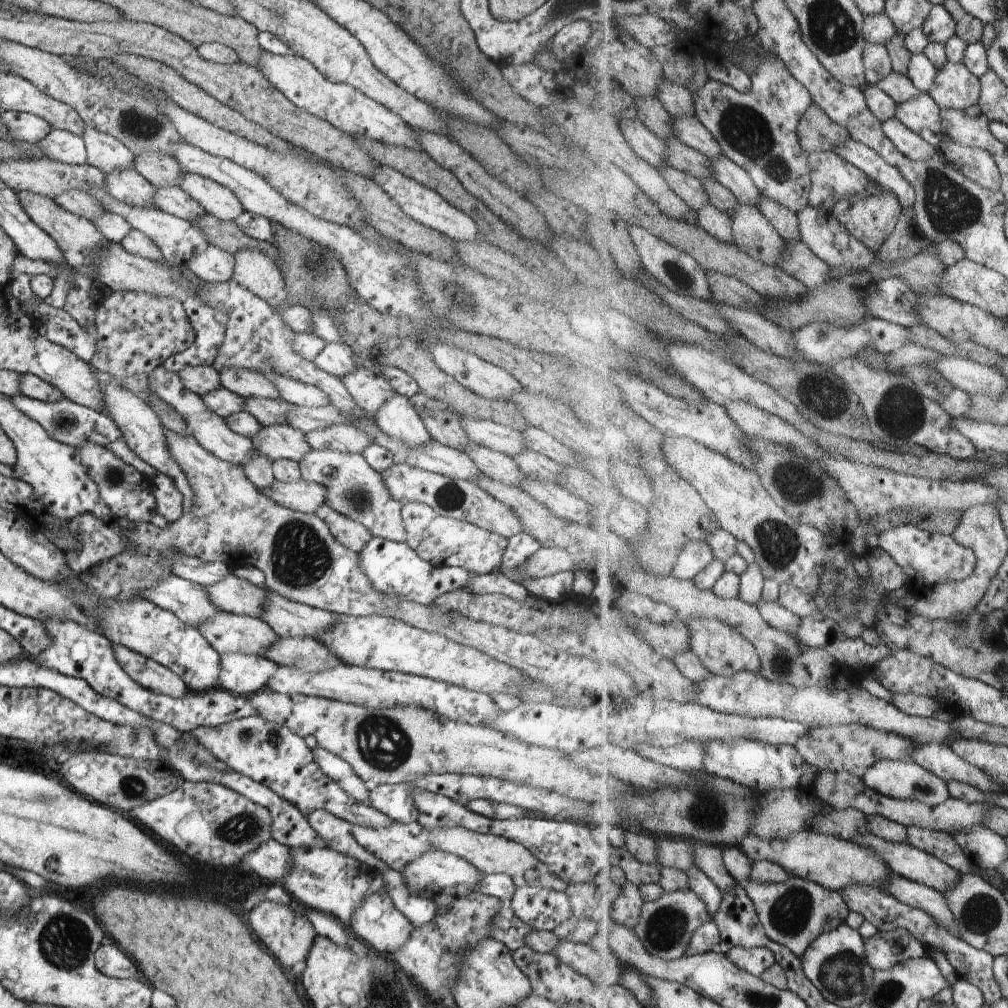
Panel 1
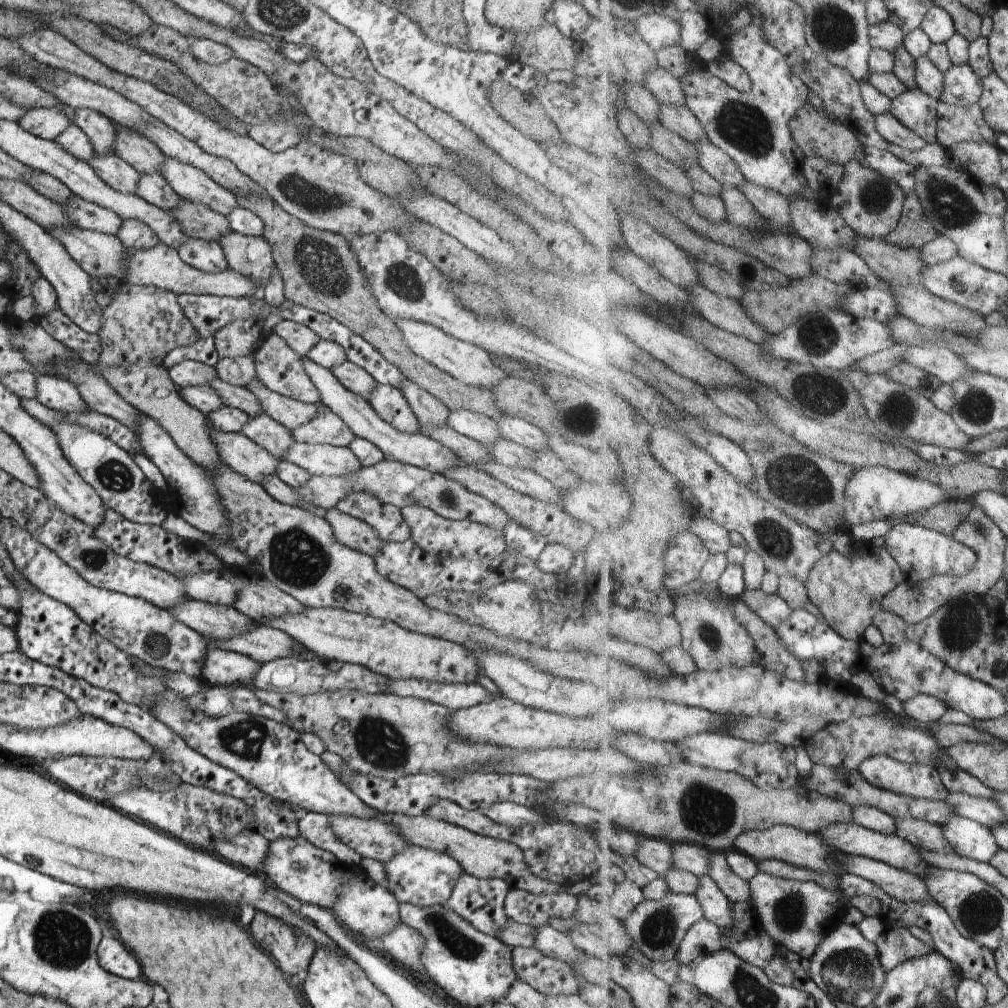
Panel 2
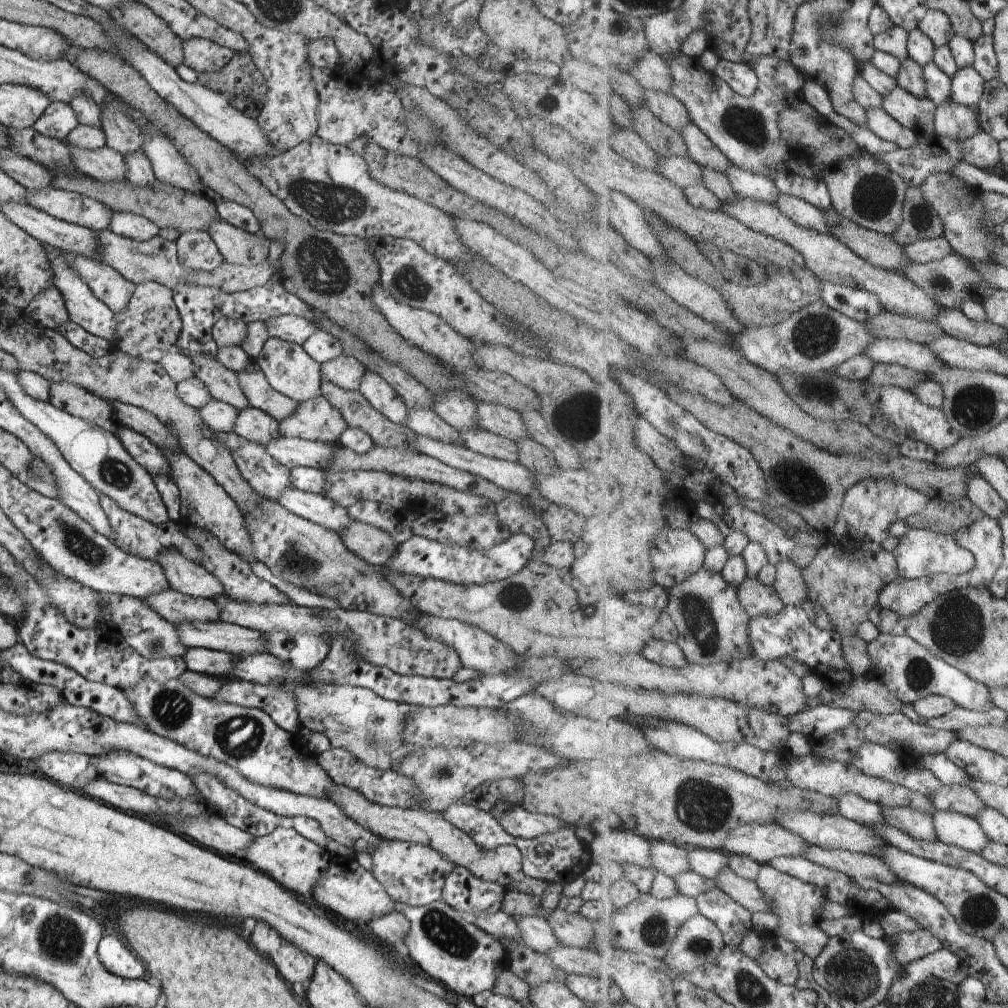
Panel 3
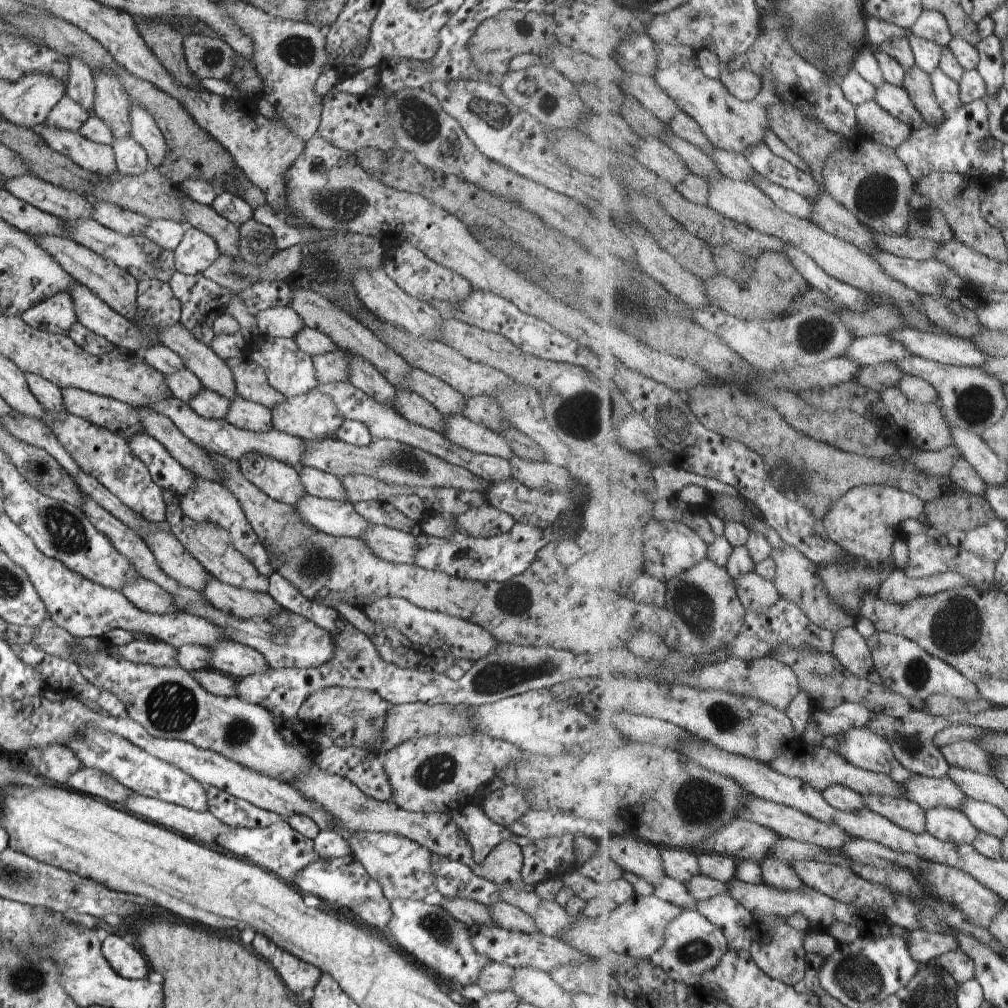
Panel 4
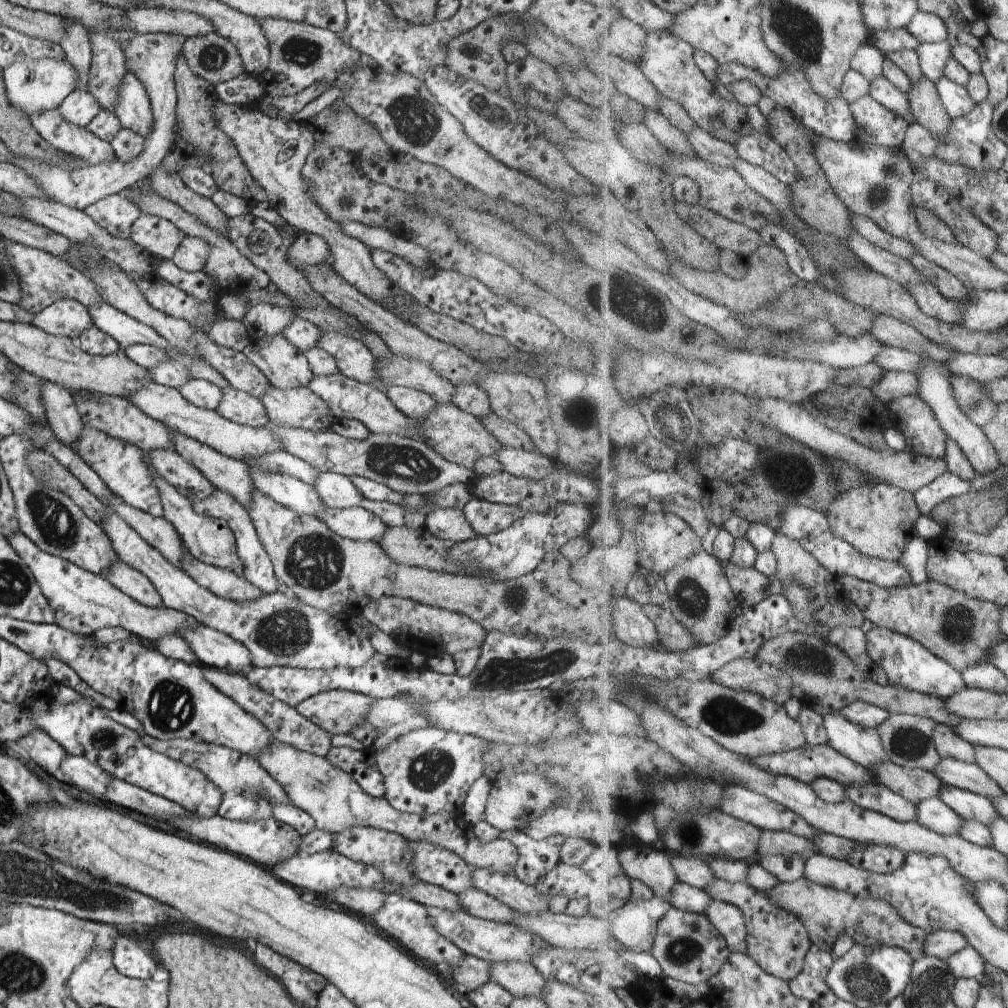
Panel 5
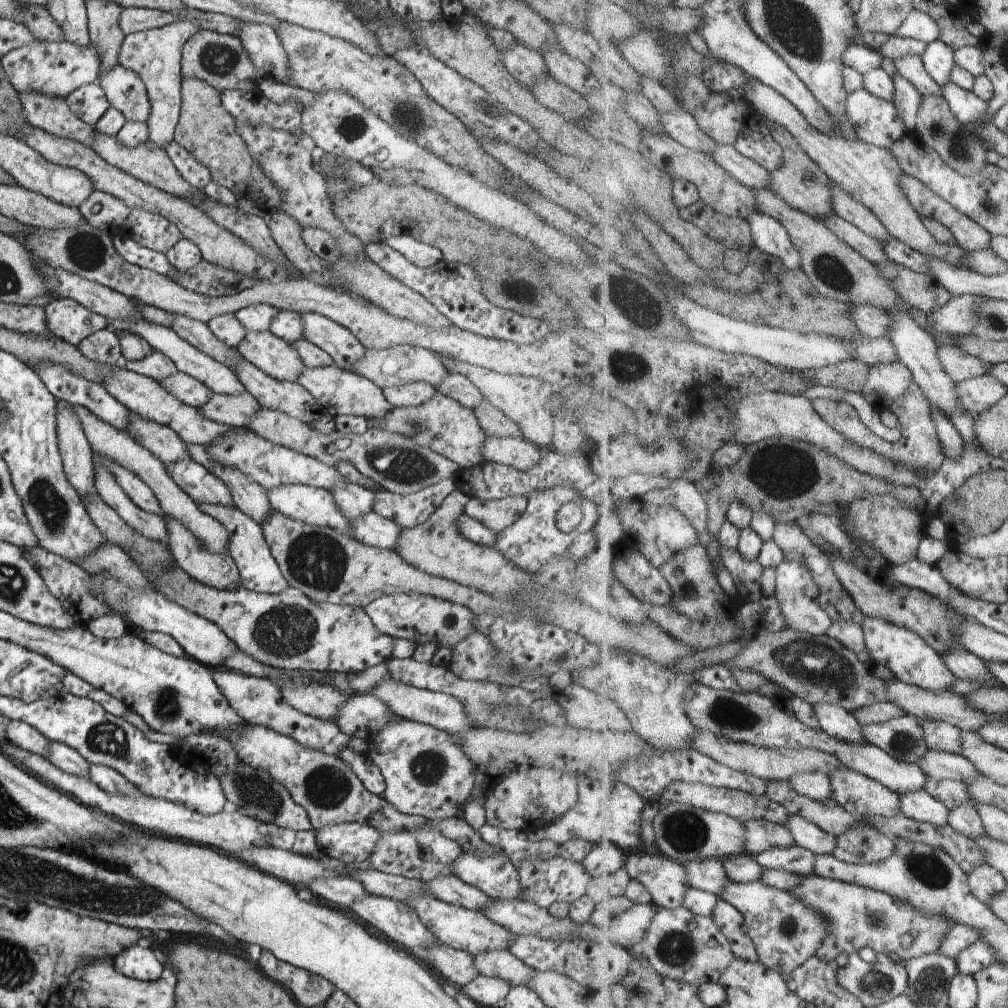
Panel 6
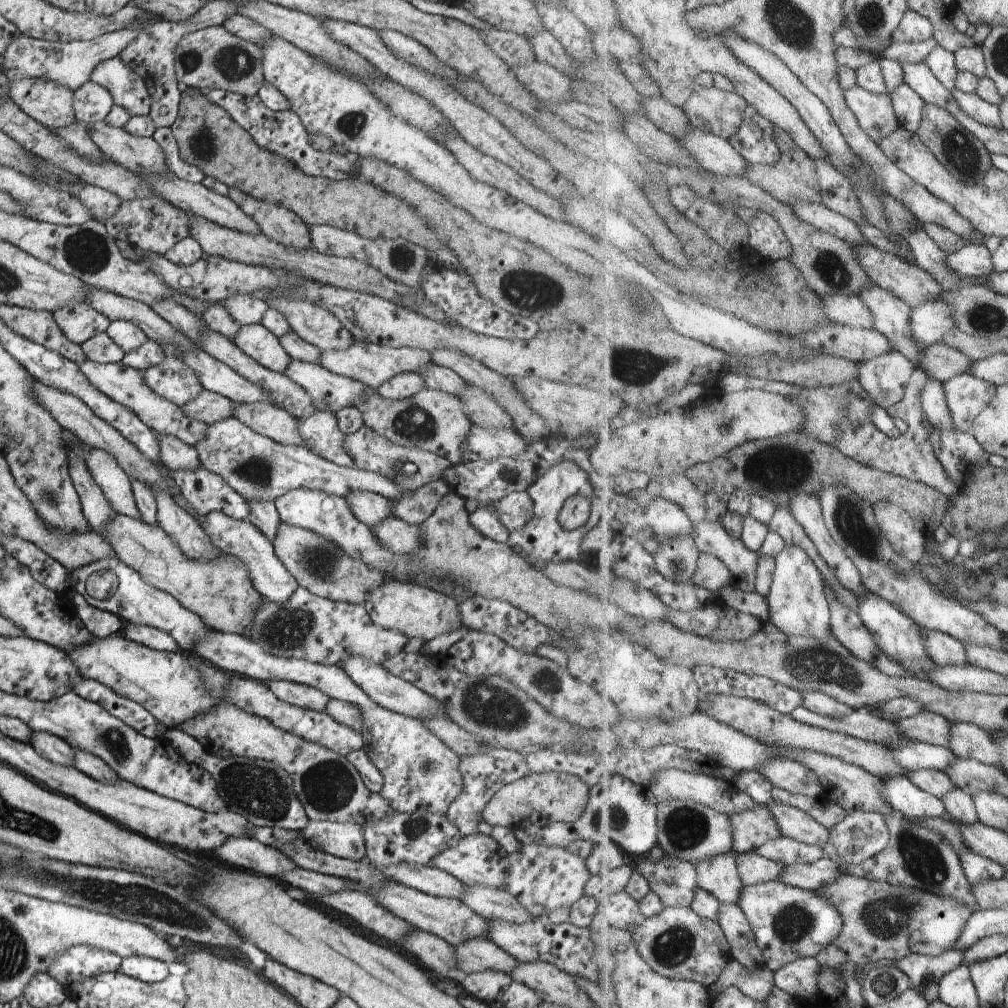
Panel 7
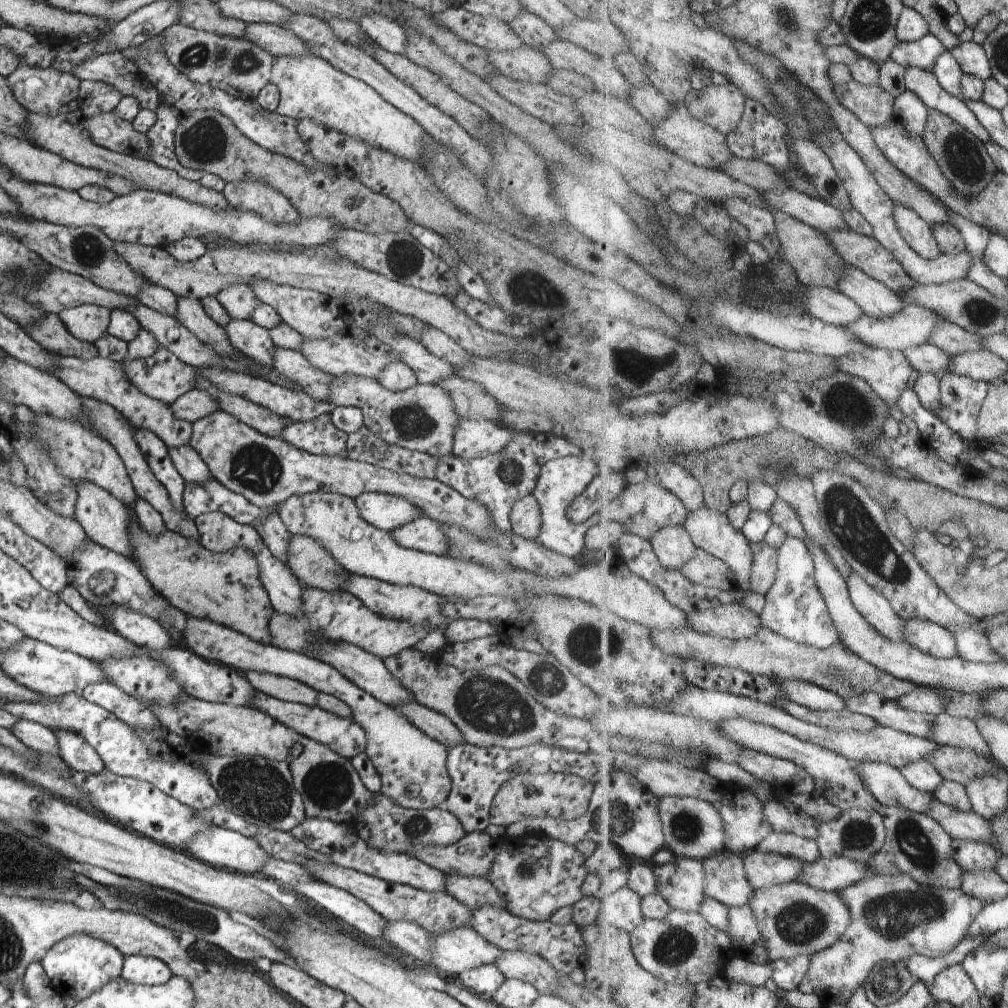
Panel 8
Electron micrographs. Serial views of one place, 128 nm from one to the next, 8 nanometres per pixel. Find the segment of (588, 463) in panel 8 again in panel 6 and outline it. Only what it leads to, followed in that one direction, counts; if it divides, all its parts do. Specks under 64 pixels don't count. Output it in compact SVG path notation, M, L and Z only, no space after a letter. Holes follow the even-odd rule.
M566 483L555 485L550 489L535 491L529 496L528 500L526 511L522 514L522 517L518 518L514 525L498 533L496 543L490 545L490 547L497 549L502 555L526 573L533 574L551 562L552 558L563 557L569 554L568 548L570 544L576 540L583 531L587 530L592 532L598 521L598 516L604 514L600 506L596 505L592 500L582 497L573 487L571 488L571 486ZM570 502L580 504L584 512L585 522L571 534L566 534L556 527L556 516L558 510L564 504Z

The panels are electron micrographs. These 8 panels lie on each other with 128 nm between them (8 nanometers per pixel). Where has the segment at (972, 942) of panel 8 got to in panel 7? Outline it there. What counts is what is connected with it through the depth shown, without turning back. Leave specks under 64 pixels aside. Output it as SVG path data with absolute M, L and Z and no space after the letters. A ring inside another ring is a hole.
M953 948L936 957L915 953L906 959L888 961L887 964L904 970L914 978L915 988L932 1004L942 999L943 979L966 963L965 952Z

